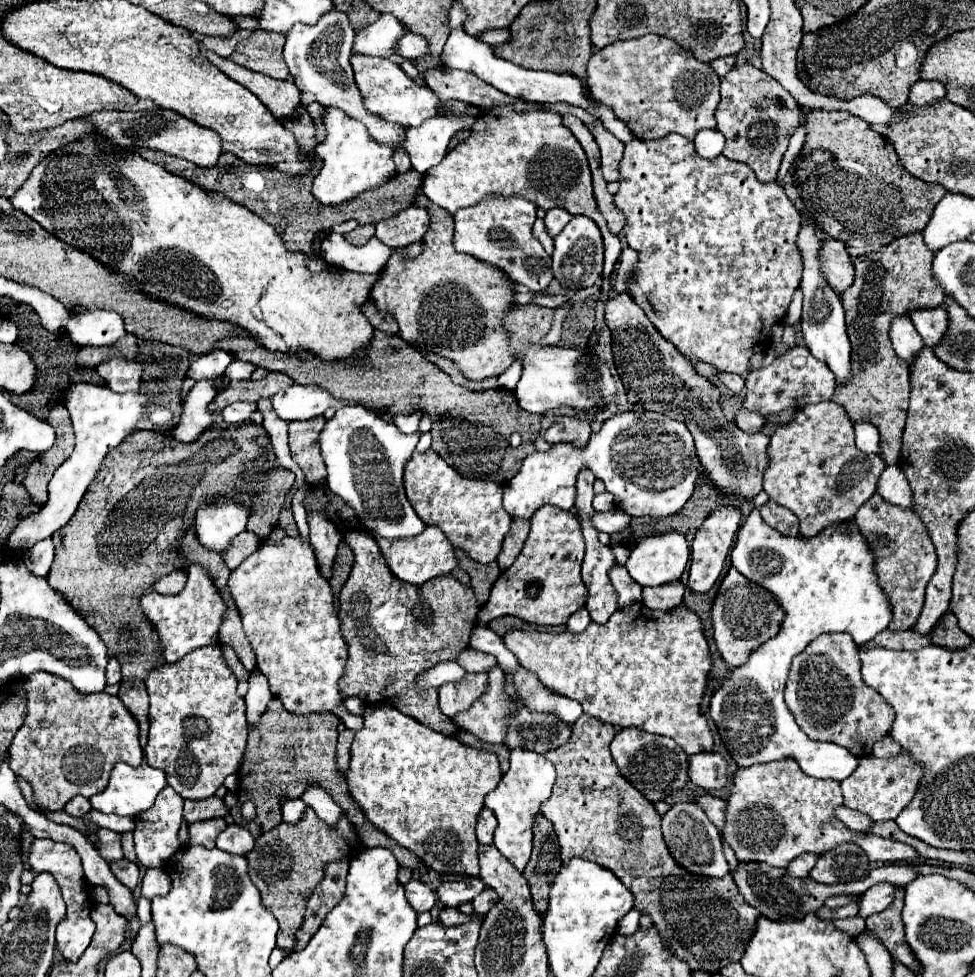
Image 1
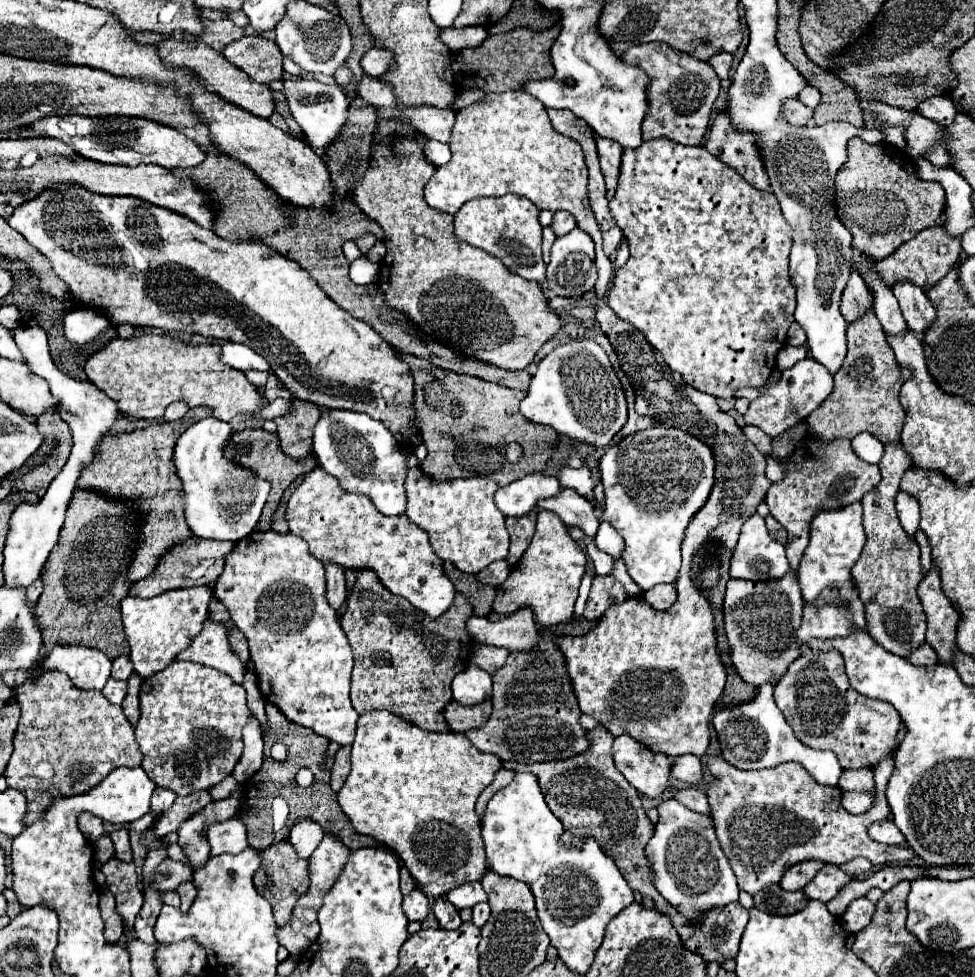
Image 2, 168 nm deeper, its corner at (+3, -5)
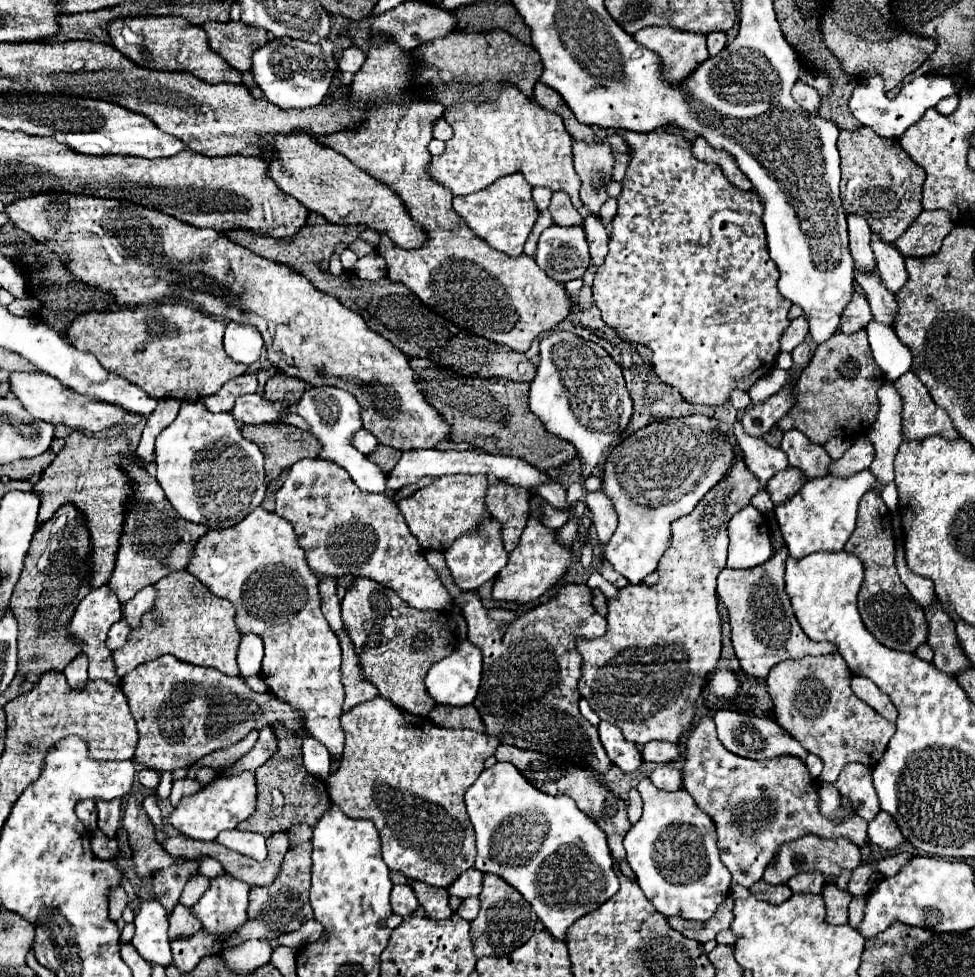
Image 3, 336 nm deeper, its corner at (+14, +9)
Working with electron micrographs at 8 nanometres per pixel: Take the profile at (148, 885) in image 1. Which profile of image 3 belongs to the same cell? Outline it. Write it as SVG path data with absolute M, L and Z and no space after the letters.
M187 860L185 864L173 864L153 876L153 894L161 900L167 910L173 910L185 888L189 876L197 872L197 862Z

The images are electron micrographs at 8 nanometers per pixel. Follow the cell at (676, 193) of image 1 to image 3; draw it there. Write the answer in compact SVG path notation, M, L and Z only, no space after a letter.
M619 130L617 134L627 142L631 160L629 160L629 166L627 166L627 174L621 182L623 190L617 196L619 210L617 210L617 216L613 218L609 254L605 258L605 264L601 264L595 272L593 302L601 310L605 324L609 324L617 332L619 338L623 338L625 342L643 344L643 346L653 350L651 362L653 362L657 376L665 384L677 388L685 396L687 402L707 404L707 406L723 404L725 400L729 400L731 390L735 390L735 388L747 390L751 384L755 384L761 376L765 376L773 368L775 356L779 354L779 338L781 338L783 330L789 326L787 312L789 312L791 304L777 290L779 272L777 272L777 264L773 264L773 260L769 258L765 228L763 228L763 222L761 222L763 202L759 200L755 190L745 192L745 190L739 190L737 186L733 186L725 178L721 166L697 160L691 152L691 142L687 142L683 136L671 134L667 130L653 130L653 132L645 132L645 134L621 132Z

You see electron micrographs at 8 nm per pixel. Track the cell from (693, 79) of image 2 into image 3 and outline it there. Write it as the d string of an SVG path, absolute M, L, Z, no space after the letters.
M647 26L633 34L635 42L649 48L661 58L661 74L669 84L683 84L701 62L709 58L705 36L679 32L673 28Z

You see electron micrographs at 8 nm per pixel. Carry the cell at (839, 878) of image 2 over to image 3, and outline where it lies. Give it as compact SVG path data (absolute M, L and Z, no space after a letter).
M801 872L797 876L793 876L787 886L797 894L797 892L811 892L811 894L819 894L823 890L823 882L825 876L821 872Z

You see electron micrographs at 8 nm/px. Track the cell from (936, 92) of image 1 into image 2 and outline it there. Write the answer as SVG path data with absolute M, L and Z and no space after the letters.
M932 96L932 98L924 100L918 106L918 112L924 114L926 118L932 118L940 126L950 126L958 114L954 104L948 102L948 98L944 98L944 96Z

